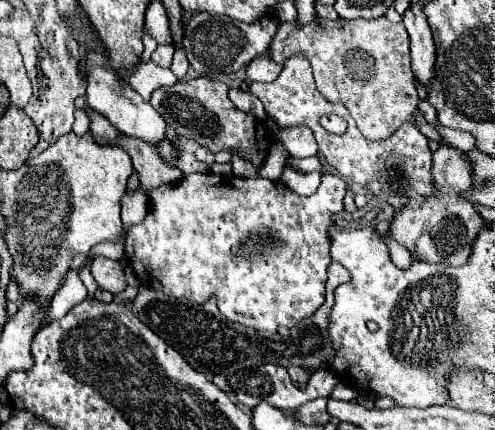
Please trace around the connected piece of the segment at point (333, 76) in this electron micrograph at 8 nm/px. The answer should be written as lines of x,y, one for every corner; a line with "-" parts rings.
316,16
312,24
302,28
296,22
280,24
268,54
276,64
284,64
292,54
304,54
310,60
318,90
328,100
342,102
368,140
382,140
418,110
420,98
410,70
408,46
404,24
394,24
386,16
374,20
324,20

